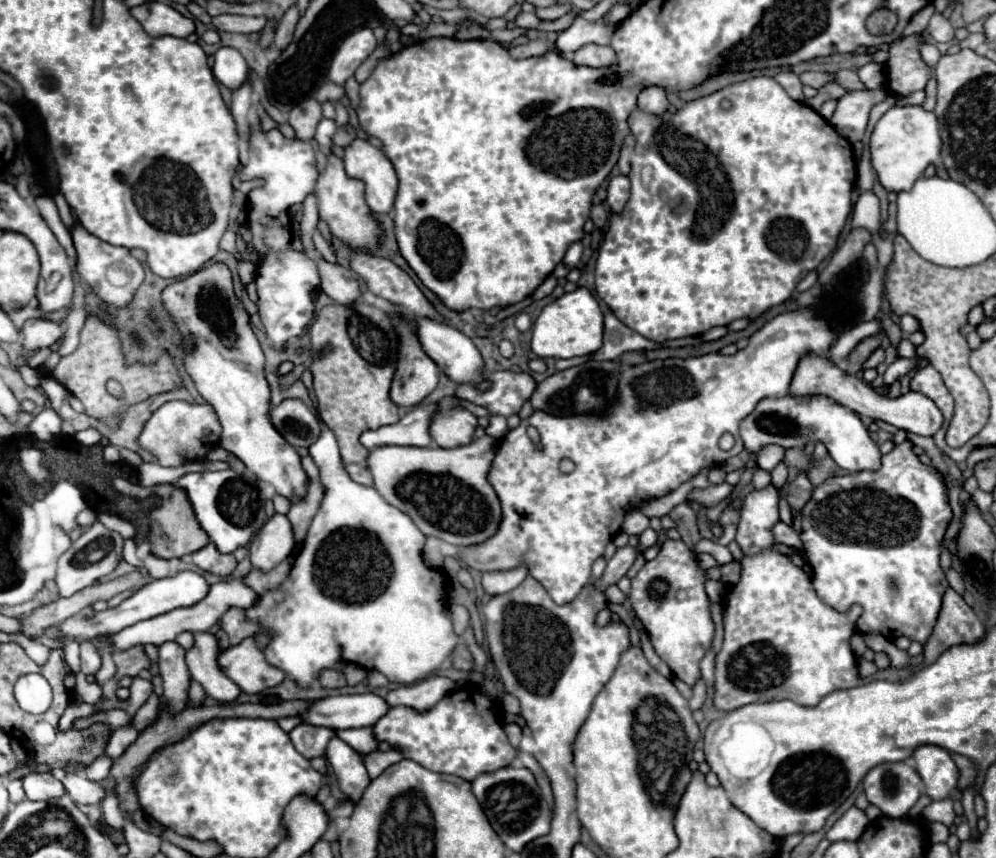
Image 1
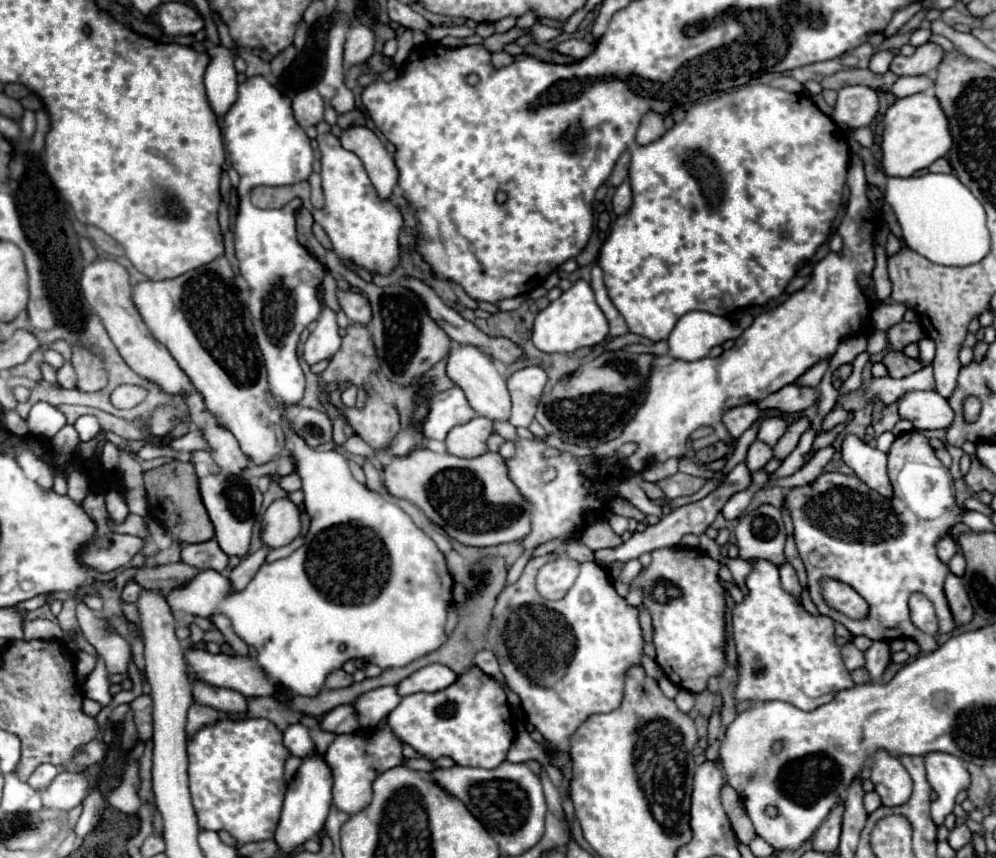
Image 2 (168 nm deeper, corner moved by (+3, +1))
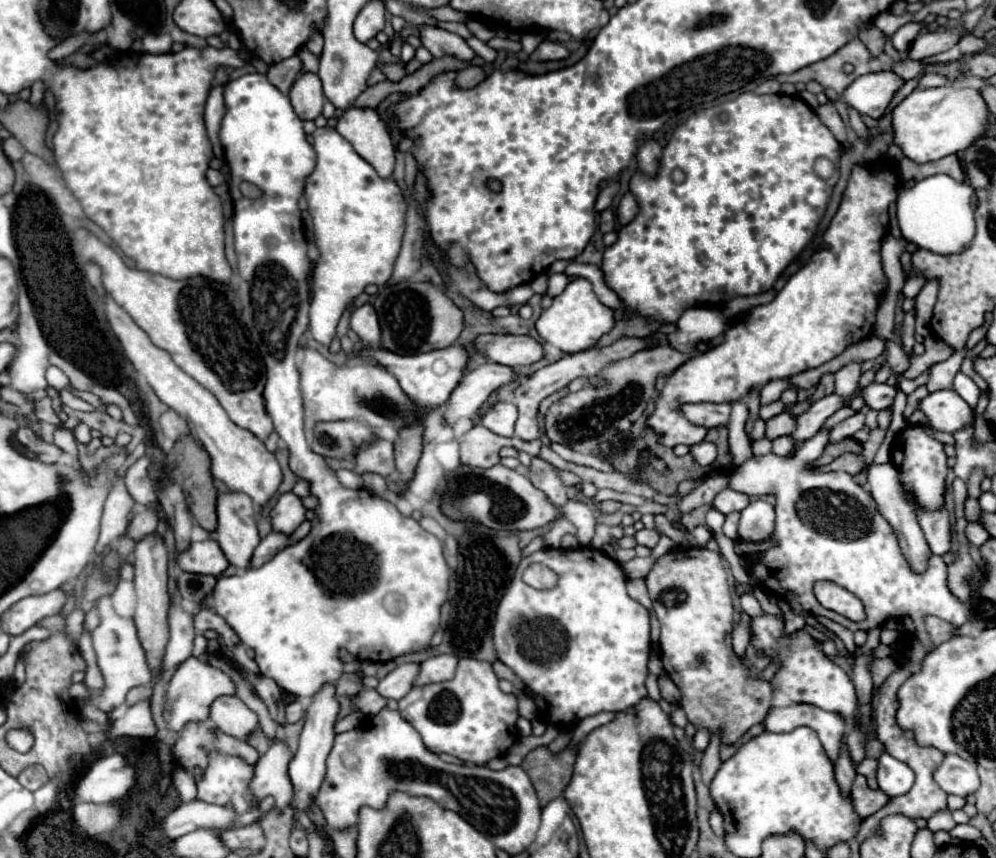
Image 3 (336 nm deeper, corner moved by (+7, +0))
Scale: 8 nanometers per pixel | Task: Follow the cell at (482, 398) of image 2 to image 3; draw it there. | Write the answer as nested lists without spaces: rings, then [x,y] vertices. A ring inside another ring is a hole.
[[[496,401],[484,415],[482,415],[482,425],[494,431],[496,435],[502,437],[512,437],[514,435],[514,423],[518,417],[518,409],[514,403],[508,401]]]

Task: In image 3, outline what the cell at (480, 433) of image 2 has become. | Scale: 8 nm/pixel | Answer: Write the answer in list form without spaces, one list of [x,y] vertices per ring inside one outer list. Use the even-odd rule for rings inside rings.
[[[474,425],[470,431],[466,431],[458,439],[458,445],[460,445],[460,461],[464,465],[486,469],[500,461],[498,451],[504,445],[522,445],[522,441],[518,437],[506,439],[506,437],[494,435],[490,429],[482,425]]]

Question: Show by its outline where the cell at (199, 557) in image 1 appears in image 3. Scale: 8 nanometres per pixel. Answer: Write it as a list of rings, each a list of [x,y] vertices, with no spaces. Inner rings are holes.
[[[214,539],[192,543],[186,551],[178,553],[176,563],[182,571],[204,573],[204,575],[214,575],[214,577],[218,577],[228,567],[228,559],[224,557],[220,545]]]

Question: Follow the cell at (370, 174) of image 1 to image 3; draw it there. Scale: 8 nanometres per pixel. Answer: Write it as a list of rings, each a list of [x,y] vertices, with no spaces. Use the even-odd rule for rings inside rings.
[[[350,107],[338,119],[336,131],[354,147],[354,151],[368,161],[382,179],[392,177],[394,147],[388,129],[374,109]]]

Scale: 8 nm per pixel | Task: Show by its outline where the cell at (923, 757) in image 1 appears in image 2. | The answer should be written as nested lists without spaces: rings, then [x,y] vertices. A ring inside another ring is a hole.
[[[944,752],[926,754],[926,772],[930,786],[938,794],[938,800],[932,802],[932,820],[938,826],[938,814],[950,814],[958,792],[968,788],[970,772],[962,758]]]

